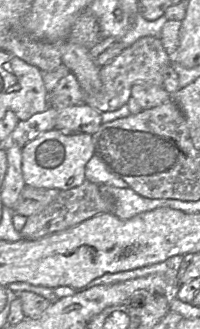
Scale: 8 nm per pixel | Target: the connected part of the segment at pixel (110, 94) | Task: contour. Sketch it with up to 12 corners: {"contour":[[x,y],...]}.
{"contour":[[145,36],[100,67],[102,89],[83,104],[115,111],[135,83],[162,87],[171,58]]}

